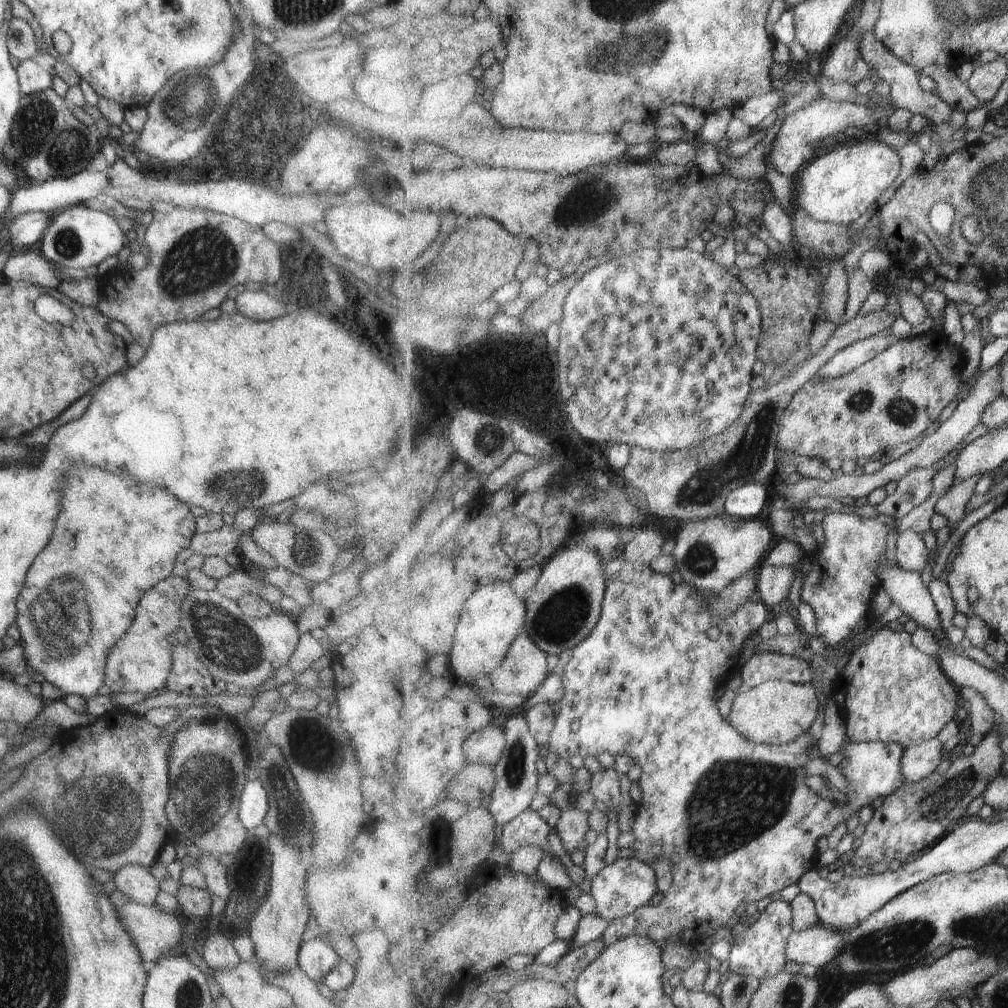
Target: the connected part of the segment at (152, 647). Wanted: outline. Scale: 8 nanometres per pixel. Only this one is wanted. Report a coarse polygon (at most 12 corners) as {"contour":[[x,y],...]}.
{"contour":[[171,574],[139,597],[107,651],[111,693],[164,690],[167,636],[190,590]]}

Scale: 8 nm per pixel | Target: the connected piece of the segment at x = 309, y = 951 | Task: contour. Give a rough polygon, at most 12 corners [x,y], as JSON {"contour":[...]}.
{"contour":[[320,937],[301,942],[299,970],[314,982],[340,960]]}

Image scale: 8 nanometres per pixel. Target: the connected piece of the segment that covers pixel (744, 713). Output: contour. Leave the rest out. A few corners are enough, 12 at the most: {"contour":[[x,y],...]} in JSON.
{"contour":[[772,680],[732,698],[729,722],[788,745],[819,716],[811,685]]}

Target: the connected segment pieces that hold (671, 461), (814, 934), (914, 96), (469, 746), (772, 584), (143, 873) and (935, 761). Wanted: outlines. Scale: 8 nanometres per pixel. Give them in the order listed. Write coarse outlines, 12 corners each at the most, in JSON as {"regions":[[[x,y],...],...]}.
{"regions":[[[859,314],[727,430],[678,451],[630,448],[625,481],[679,523],[727,515],[767,483],[793,397],[844,348],[898,316]],[[822,924],[794,930],[786,957],[821,968],[841,952],[844,933]],[[867,31],[863,58],[890,85],[891,102],[945,125],[955,111],[920,87],[918,70]],[[489,725],[469,736],[471,763],[495,766],[506,744],[504,729]],[[763,564],[757,595],[768,607],[783,605],[795,568]],[[125,863],[116,889],[136,903],[155,905],[158,881],[141,865]],[[931,739],[905,749],[901,774],[907,783],[939,768],[943,744]]]}

